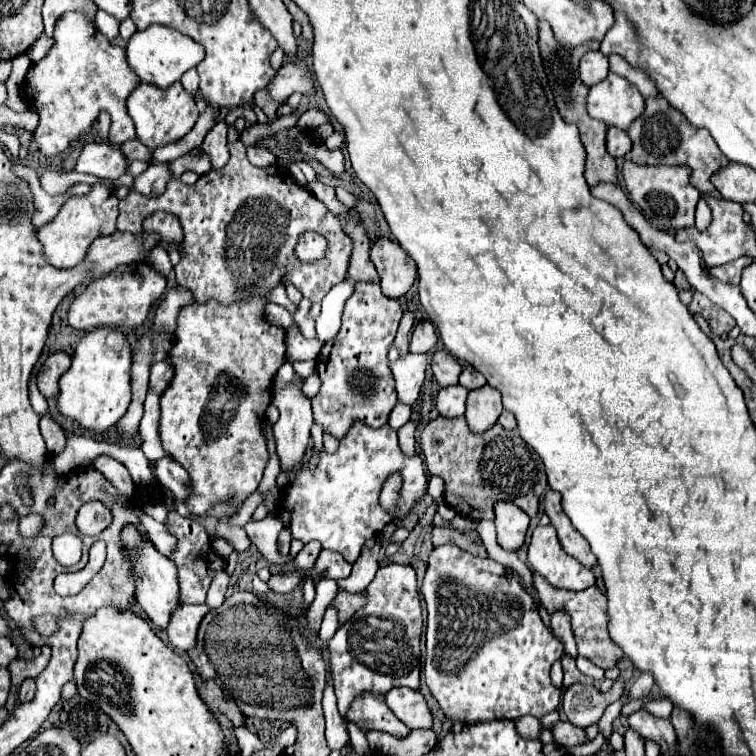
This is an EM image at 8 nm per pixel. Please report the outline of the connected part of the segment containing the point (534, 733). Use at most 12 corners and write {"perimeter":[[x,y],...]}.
{"perimeter":[[521,717],[515,727],[523,737],[537,739],[541,723]]}

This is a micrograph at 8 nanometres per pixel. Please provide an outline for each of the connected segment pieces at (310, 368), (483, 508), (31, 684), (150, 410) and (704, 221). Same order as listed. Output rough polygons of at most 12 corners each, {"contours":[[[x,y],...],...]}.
{"contours":[[[316,360],[293,361],[291,363],[302,378],[315,372]],[[429,421],[421,451],[445,503],[473,521],[495,501],[529,517],[547,489],[541,457],[499,423]],[[25,679],[19,689],[19,703],[35,697],[35,681]],[[147,393],[139,425],[145,457],[161,459],[169,453],[159,443],[159,395]],[[705,199],[697,205],[697,227],[699,231],[709,227],[711,209]]]}

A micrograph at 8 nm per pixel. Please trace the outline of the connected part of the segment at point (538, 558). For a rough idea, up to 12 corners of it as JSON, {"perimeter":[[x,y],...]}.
{"perimeter":[[551,525],[537,527],[531,569],[557,589],[583,591],[595,575],[567,555]]}

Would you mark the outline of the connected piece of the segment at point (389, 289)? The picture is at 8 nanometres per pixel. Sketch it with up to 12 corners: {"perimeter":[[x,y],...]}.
{"perimeter":[[377,239],[371,261],[385,295],[409,291],[417,267],[393,239]]}

